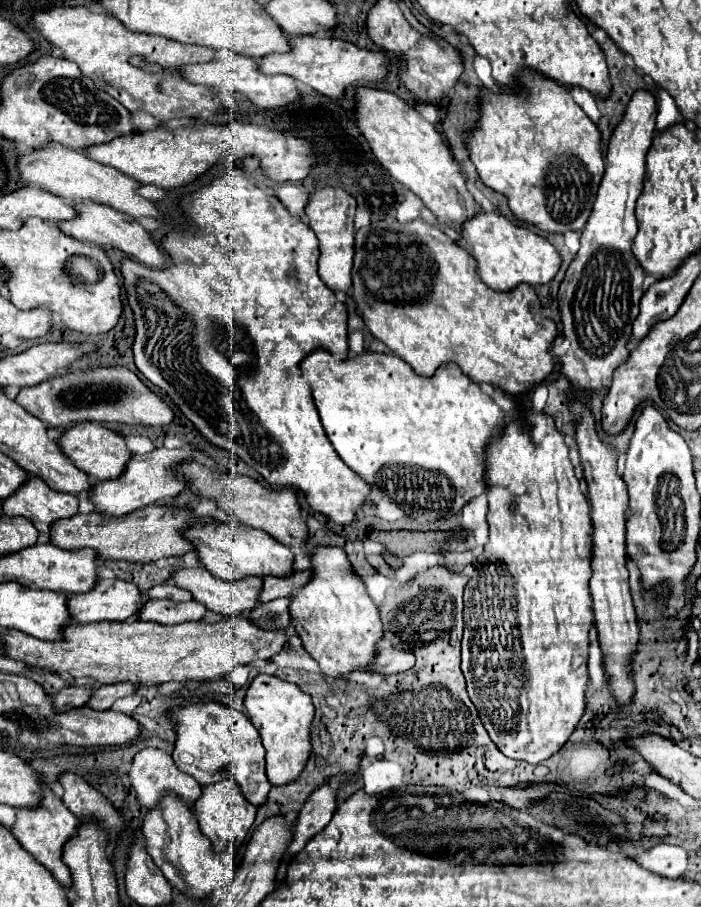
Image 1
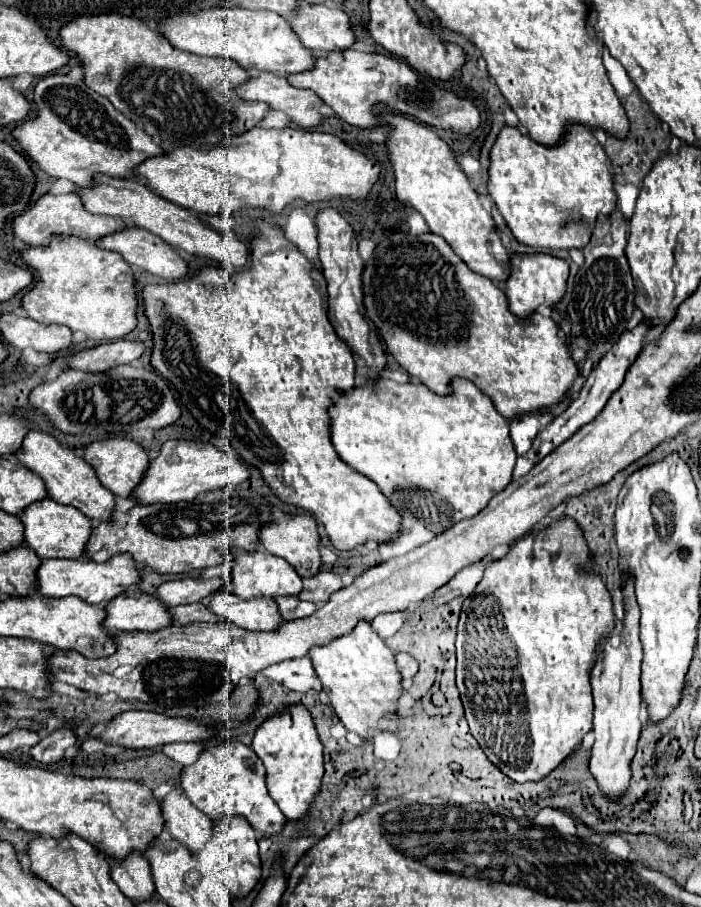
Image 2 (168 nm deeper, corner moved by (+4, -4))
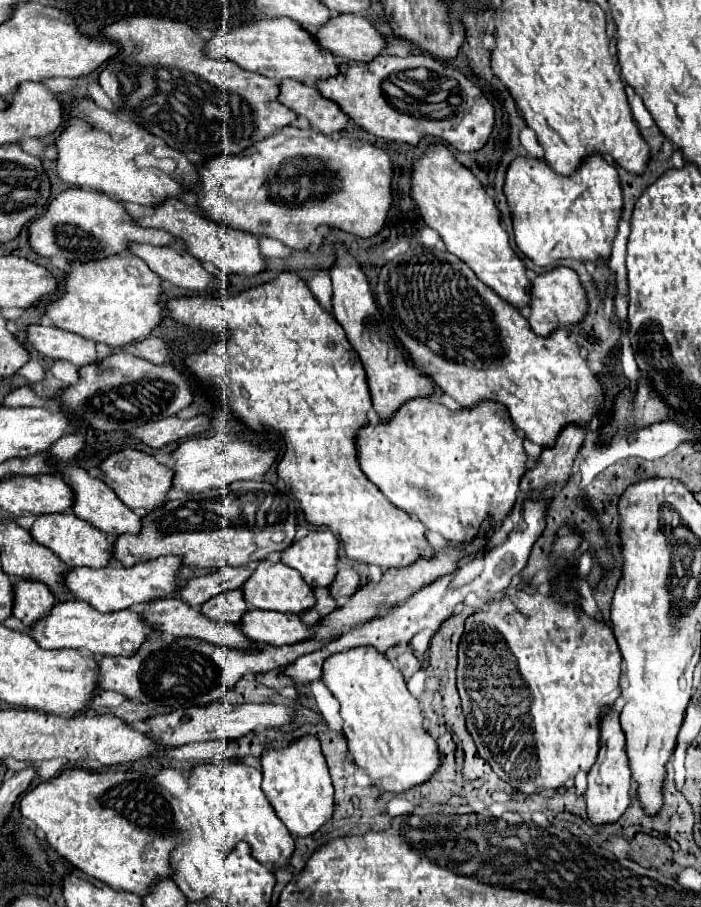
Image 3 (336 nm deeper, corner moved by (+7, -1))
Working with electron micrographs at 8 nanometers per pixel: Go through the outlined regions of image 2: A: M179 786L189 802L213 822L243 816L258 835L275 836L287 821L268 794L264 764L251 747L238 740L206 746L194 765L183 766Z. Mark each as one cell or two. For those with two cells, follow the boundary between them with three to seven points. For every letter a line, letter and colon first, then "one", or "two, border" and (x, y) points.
A: one

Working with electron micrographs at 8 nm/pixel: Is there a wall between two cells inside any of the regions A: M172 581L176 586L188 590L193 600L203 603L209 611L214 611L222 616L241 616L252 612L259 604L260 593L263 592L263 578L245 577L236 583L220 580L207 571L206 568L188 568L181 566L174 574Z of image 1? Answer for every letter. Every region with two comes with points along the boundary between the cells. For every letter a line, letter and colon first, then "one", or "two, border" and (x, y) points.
A: one

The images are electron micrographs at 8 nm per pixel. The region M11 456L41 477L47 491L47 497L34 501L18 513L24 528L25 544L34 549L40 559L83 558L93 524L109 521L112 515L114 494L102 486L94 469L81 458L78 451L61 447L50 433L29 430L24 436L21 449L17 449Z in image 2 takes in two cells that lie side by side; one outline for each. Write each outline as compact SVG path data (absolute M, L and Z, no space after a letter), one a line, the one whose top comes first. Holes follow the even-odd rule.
M31 429L24 436L21 449L17 449L11 456L16 458L26 469L42 478L47 497L50 499L55 499L63 505L76 507L86 517L89 517L93 524L109 521L115 507L115 496L109 489L102 486L94 469L81 458L78 451L69 447L61 447L58 440L50 433Z
M43 497L40 501L34 501L24 508L23 512L18 513L18 517L24 528L25 544L34 549L40 559L83 558L86 542L92 532L93 521L76 507L63 505L50 497Z

